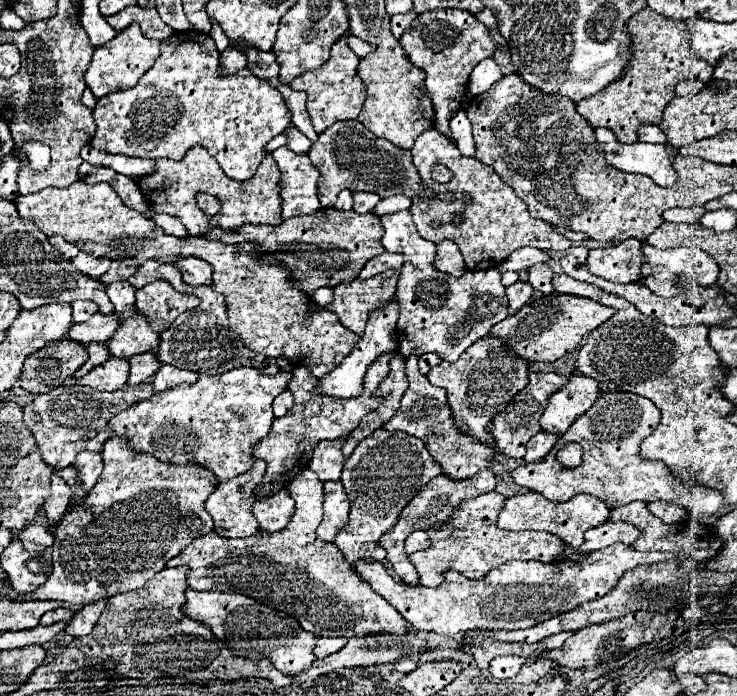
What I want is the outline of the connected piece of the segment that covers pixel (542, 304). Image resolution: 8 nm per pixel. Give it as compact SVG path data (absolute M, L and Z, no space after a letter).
M550 294L538 300L532 300L530 304L520 308L516 314L498 322L490 330L490 336L502 336L502 340L506 340L506 344L516 354L520 354L522 358L530 362L554 362L574 352L580 346L580 342L592 330L604 324L614 312L616 312L614 308L594 302L592 298L582 298L572 294Z

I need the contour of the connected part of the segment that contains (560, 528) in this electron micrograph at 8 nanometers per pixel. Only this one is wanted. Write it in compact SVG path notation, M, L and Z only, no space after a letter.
M526 492L526 494L516 494L512 498L506 498L506 504L498 516L498 528L502 530L544 530L544 532L552 532L560 536L568 546L578 548L584 542L584 532L596 524L606 522L608 516L610 516L608 506L590 494L576 494L568 502L552 502L538 492Z

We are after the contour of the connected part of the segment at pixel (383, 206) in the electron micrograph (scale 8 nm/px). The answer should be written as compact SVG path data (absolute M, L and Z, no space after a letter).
M398 194L398 196L390 196L390 198L382 198L378 203L378 208L374 208L374 214L382 216L392 212L409 209L412 204L410 196L406 194Z

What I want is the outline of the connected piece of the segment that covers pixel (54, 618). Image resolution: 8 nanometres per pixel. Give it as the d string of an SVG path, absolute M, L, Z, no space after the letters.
M58 608L58 610L52 610L52 612L46 612L40 620L40 624L44 626L50 626L50 624L56 624L56 622L62 622L62 620L70 620L74 616L74 612L70 608Z

